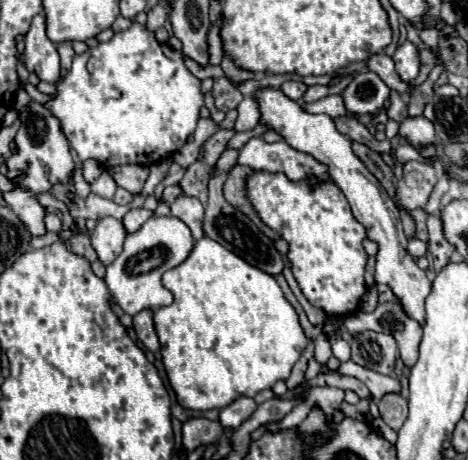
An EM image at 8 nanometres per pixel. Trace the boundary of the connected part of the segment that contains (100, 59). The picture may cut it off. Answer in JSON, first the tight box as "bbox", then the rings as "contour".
{"bbox":[44,21,204,169],"contour":[[[132,21],[130,29],[114,33],[106,43],[98,43],[80,55],[74,55],[70,71],[56,81],[56,93],[44,107],[60,121],[62,133],[70,143],[70,149],[80,161],[94,159],[106,169],[118,165],[154,165],[168,159],[182,149],[188,137],[194,133],[200,119],[200,107],[204,95],[200,91],[200,79],[190,73],[182,53],[160,43],[146,25]]]}

